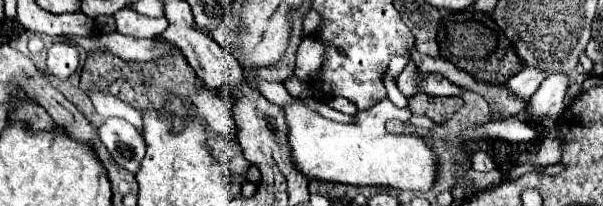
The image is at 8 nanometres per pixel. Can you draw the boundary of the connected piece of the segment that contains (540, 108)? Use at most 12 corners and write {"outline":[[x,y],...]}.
{"outline":[[549,75],[531,97],[533,117],[561,117],[571,75]]}

